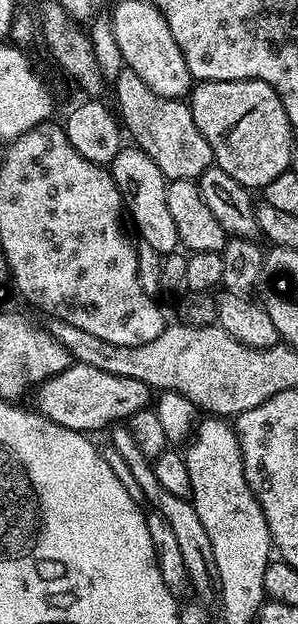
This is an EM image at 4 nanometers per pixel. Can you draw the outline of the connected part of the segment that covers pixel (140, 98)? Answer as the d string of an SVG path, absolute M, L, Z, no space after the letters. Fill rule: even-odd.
M124 71L113 80L115 87L115 103L118 118L124 132L131 134L130 142L140 147L161 169L164 177L173 179L194 179L198 181L212 167L215 158L213 149L209 149L209 141L197 129L197 121L193 121L190 106L183 99L161 97L137 77L137 73Z

